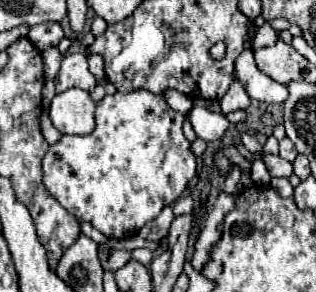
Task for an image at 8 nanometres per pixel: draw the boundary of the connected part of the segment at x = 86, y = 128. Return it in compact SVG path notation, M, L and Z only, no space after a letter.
M68 89L64 93L58 93L52 99L50 105L50 119L54 127L60 133L70 133L70 135L90 135L94 131L94 109L96 103L90 99L90 93L80 91L80 89Z

